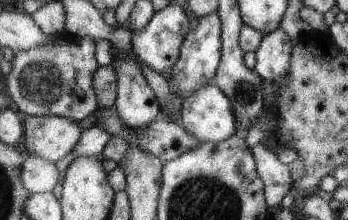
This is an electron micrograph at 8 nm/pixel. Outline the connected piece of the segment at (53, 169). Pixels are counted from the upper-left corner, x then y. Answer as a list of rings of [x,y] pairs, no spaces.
[[[27,154],[27,159],[22,166],[22,179],[32,194],[55,190],[59,178],[61,174],[56,163],[40,156]]]

